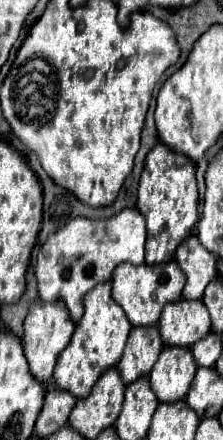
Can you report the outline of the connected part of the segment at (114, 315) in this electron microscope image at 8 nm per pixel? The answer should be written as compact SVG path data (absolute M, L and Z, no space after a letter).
M100 283L94 291L86 293L84 301L84 315L76 323L76 331L68 343L68 347L58 357L54 369L54 383L64 391L70 391L74 397L86 397L100 375L114 367L122 357L128 333L132 329L130 321L126 319L122 307L110 295L110 283Z

